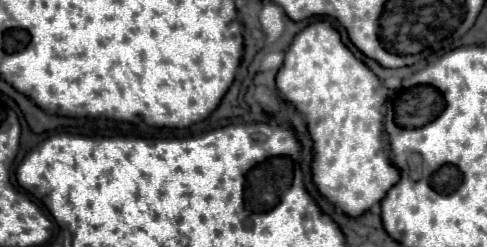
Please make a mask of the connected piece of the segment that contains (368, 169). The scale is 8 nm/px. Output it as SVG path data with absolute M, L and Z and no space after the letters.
M314 22L294 36L286 50L284 64L276 74L276 88L308 120L308 132L312 132L314 142L312 182L318 192L330 204L340 206L346 216L364 214L372 204L380 202L400 178L398 168L392 166L382 144L380 108L388 90L360 60L354 58L354 54L340 42L340 34L328 22Z

